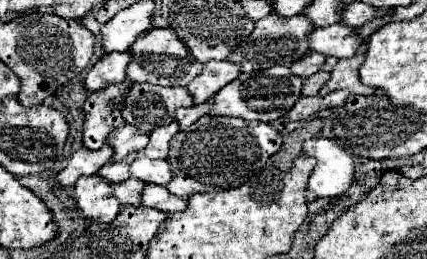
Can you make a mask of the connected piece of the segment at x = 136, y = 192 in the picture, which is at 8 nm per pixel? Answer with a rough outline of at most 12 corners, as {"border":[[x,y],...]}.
{"border":[[136,178],[114,184],[114,196],[124,204],[142,206],[144,182]]}

